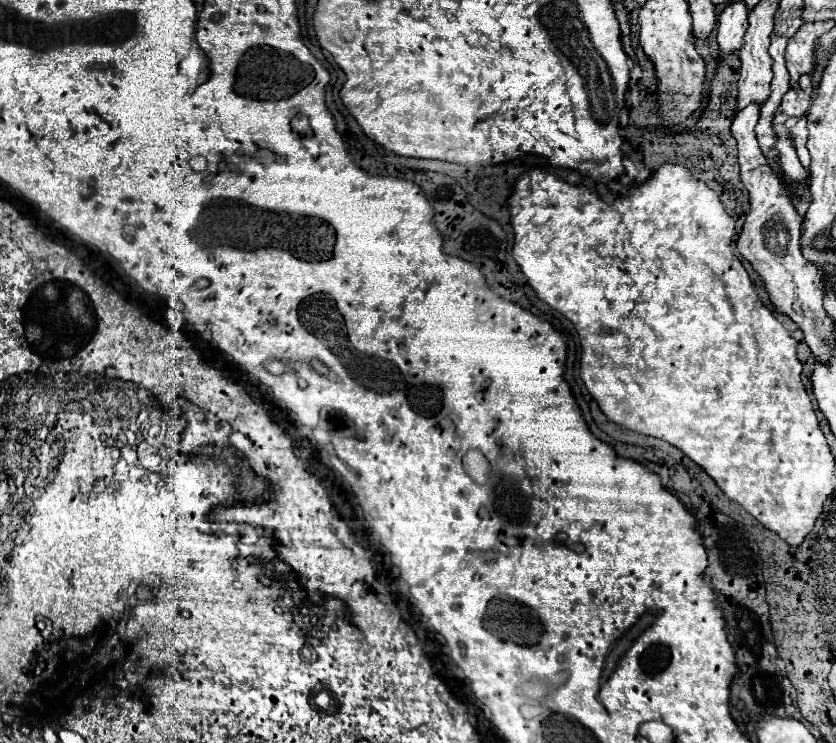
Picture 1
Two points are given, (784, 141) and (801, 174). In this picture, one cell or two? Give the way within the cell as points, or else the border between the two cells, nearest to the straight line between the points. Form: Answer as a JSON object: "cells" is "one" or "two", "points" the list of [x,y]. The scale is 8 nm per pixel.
{"cells":"one","points":[[789,159]]}

